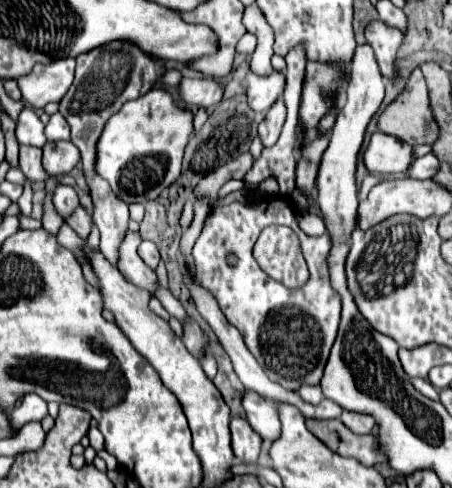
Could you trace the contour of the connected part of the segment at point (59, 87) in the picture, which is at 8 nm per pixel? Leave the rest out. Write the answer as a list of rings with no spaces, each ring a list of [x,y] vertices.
[[[60,58],[52,64],[36,64],[30,74],[18,80],[22,98],[32,108],[44,108],[48,102],[60,102],[74,80],[74,60]]]

